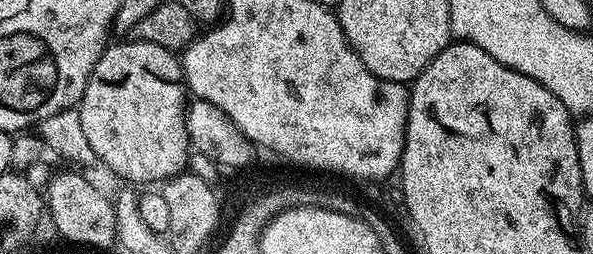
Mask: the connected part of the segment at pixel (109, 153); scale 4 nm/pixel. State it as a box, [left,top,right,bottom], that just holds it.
[77,37,191,185]

